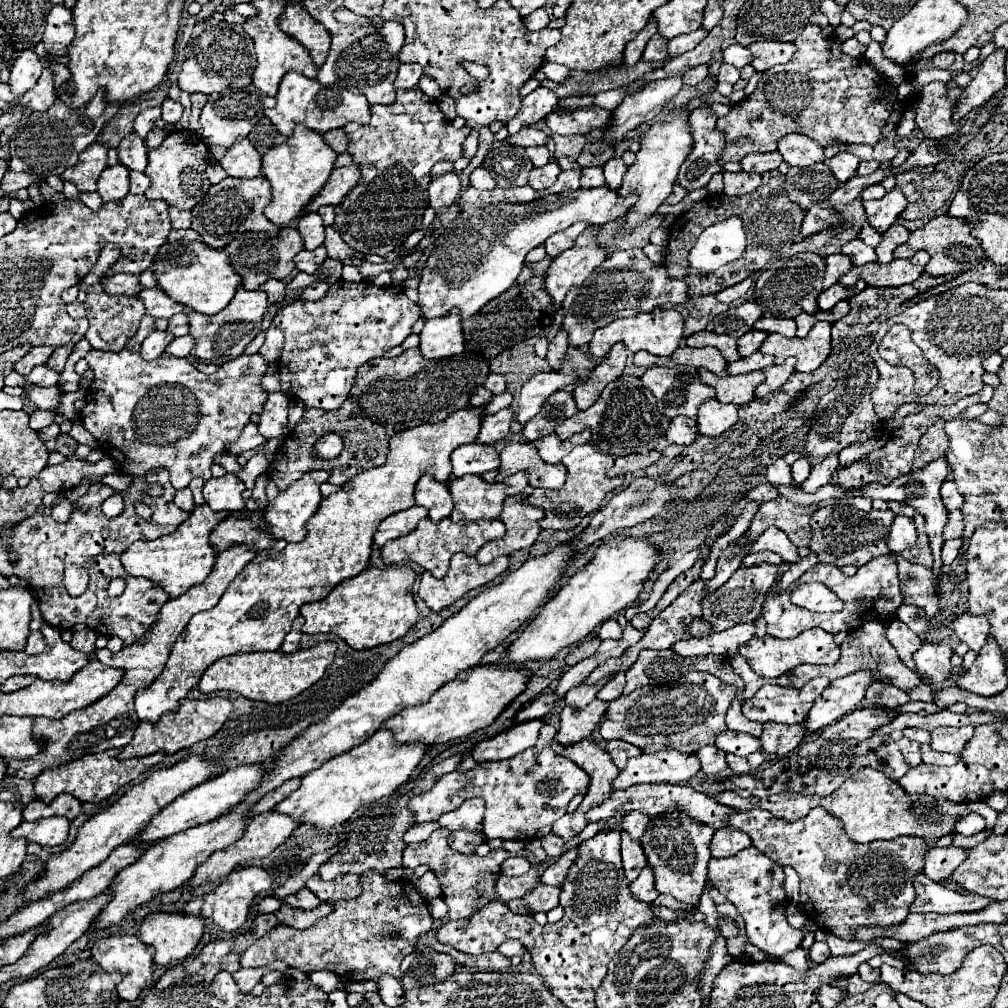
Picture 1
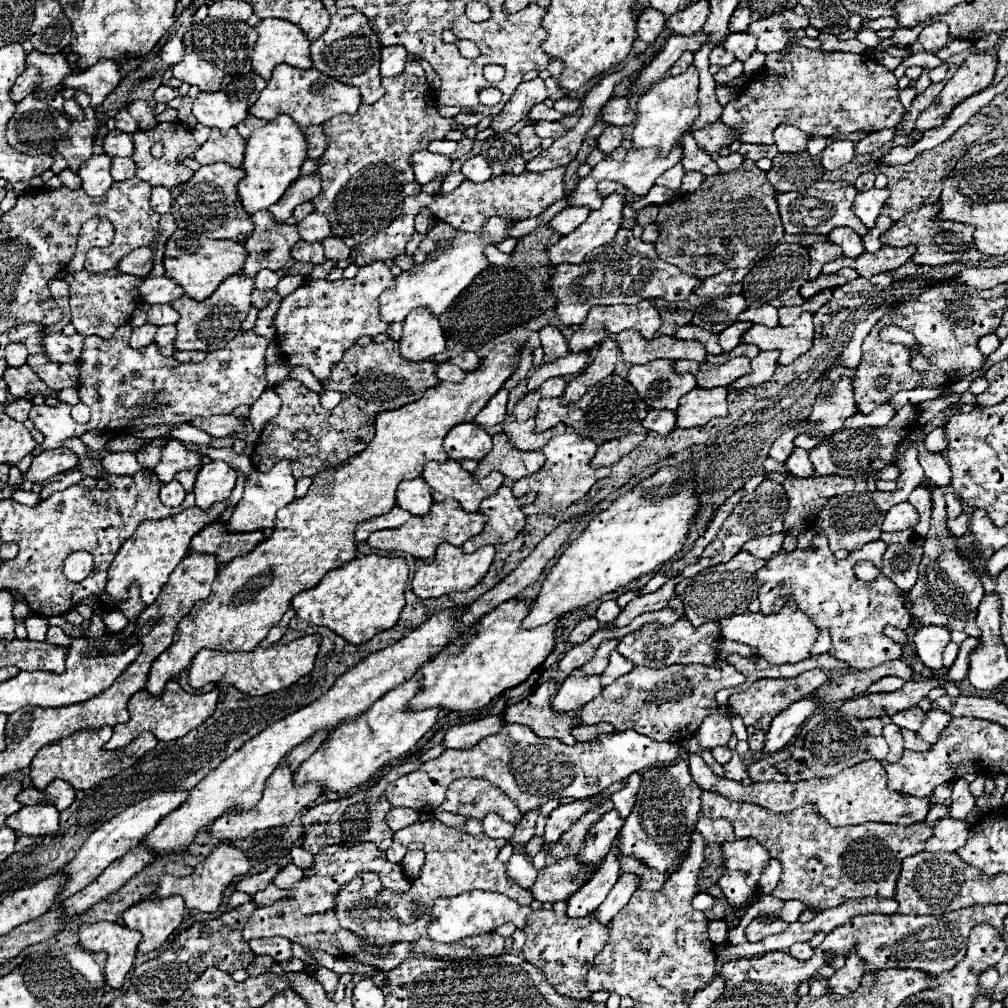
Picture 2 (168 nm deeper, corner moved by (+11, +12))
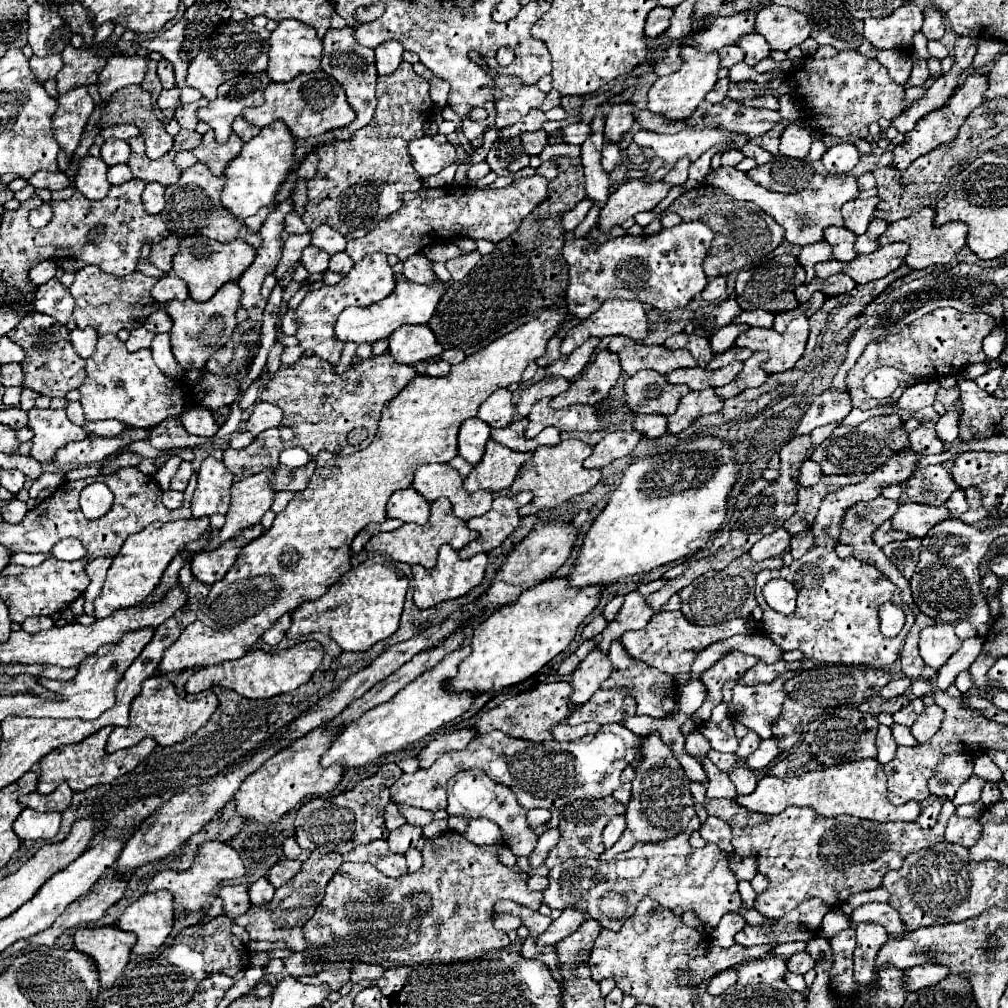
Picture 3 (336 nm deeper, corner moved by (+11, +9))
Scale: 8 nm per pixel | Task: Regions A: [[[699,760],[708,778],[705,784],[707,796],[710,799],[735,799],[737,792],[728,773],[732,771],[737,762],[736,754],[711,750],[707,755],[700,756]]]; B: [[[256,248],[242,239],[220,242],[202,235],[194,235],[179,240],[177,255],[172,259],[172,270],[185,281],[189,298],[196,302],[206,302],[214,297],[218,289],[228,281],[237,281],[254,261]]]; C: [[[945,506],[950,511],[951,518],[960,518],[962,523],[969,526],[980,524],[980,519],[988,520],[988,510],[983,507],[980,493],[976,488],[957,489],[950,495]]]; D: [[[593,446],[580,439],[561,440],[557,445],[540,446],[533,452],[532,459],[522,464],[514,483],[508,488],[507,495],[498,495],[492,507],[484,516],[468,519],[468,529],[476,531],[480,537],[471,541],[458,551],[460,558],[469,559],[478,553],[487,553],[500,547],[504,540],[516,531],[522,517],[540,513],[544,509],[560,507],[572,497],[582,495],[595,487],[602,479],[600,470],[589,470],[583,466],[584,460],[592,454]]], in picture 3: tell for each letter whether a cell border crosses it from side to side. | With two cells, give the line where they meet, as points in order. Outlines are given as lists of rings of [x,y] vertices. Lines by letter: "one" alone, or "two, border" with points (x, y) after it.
A: two, border (707, 755), (718, 768), (727, 773)
B: one
C: two, border (965, 490), (964, 496), (967, 508), (960, 517)
D: two, border (507, 495), (513, 495), (524, 490), (529, 491), (533, 495), (518, 510), (520, 518)

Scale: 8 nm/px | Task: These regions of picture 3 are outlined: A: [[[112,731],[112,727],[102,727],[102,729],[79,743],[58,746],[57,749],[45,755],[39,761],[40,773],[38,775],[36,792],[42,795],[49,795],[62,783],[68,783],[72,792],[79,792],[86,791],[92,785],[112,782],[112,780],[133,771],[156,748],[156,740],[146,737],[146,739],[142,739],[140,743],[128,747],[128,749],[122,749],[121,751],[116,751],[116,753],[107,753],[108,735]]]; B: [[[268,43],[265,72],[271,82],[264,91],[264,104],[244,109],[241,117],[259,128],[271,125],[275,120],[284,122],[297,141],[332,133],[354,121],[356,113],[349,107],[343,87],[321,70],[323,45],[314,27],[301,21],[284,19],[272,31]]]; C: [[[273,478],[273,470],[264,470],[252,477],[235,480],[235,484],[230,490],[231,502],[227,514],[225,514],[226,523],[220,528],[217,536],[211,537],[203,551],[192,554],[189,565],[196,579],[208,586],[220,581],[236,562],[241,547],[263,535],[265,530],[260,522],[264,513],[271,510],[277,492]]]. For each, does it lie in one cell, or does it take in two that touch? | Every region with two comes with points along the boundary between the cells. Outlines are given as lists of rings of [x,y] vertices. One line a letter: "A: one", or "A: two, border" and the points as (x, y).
A: one
B: two, border (320, 70), (300, 72), (290, 80), (271, 82)
C: two, border (259, 524), (256, 523), (244, 528), (212, 550), (204, 550)

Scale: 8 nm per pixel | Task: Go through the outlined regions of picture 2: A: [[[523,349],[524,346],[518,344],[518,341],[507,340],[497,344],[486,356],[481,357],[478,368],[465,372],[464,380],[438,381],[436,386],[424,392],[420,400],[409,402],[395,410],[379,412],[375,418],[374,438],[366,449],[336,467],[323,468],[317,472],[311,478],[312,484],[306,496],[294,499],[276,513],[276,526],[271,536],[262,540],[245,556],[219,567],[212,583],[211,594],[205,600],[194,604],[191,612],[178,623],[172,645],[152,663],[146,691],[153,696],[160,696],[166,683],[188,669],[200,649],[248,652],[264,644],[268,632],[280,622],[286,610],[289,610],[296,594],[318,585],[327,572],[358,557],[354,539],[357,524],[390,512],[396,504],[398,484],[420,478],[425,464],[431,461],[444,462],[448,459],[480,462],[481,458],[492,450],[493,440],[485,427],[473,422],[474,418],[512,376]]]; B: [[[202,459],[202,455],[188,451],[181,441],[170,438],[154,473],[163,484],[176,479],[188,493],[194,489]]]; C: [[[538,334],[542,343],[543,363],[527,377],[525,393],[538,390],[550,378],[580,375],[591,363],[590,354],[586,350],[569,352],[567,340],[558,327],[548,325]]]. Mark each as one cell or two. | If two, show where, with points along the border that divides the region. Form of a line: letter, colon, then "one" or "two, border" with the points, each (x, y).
A: two, border (472, 422), (466, 421), (454, 425), (443, 438), (443, 448), (449, 458)
B: two, border (198, 467), (185, 467), (174, 476), (175, 478)
C: two, border (568, 350), (563, 356), (543, 363)

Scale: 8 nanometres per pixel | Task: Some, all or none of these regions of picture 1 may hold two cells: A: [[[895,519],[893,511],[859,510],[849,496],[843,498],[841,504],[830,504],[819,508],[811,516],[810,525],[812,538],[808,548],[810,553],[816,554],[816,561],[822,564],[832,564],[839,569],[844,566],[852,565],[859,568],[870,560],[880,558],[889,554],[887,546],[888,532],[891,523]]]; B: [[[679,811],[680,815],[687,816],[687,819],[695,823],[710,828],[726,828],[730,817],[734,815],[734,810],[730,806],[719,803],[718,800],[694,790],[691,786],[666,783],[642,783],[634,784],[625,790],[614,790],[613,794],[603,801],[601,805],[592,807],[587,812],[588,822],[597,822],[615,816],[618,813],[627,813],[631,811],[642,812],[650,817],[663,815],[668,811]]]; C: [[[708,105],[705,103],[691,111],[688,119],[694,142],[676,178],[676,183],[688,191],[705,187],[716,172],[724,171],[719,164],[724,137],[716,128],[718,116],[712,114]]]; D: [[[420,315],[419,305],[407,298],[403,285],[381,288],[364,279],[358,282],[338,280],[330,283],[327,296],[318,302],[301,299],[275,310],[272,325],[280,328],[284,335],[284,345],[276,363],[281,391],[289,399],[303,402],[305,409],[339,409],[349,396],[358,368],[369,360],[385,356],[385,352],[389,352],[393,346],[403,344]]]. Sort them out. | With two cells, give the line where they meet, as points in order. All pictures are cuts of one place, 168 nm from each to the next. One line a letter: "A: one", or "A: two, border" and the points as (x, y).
A: one
B: one
C: one
D: one

